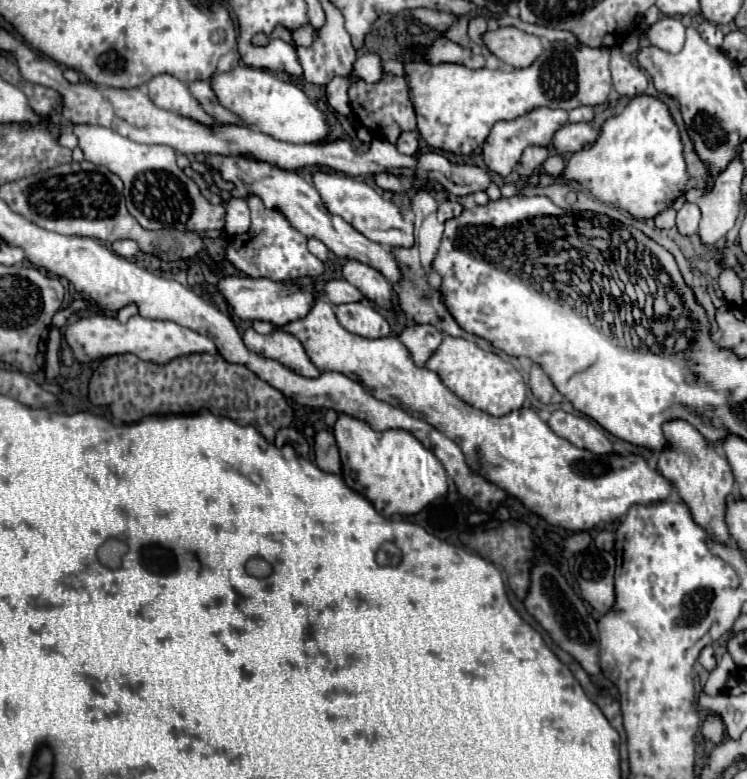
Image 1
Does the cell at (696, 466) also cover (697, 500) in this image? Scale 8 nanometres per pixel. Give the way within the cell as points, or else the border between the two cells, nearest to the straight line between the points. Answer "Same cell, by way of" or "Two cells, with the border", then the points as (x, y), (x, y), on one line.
Same cell, by way of (699, 493)

